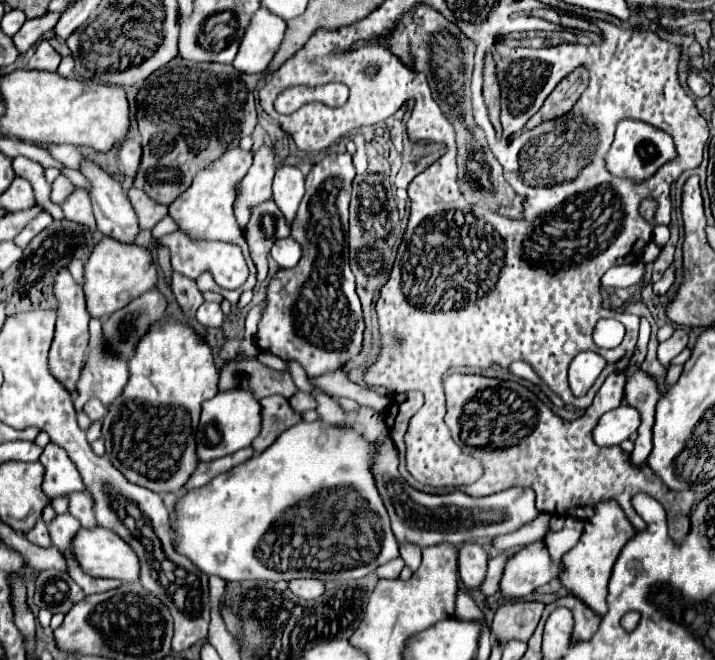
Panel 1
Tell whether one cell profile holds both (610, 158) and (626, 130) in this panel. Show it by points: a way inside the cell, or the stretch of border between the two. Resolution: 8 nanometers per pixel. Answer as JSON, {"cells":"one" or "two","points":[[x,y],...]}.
{"cells":"one","points":[[622,157]]}

